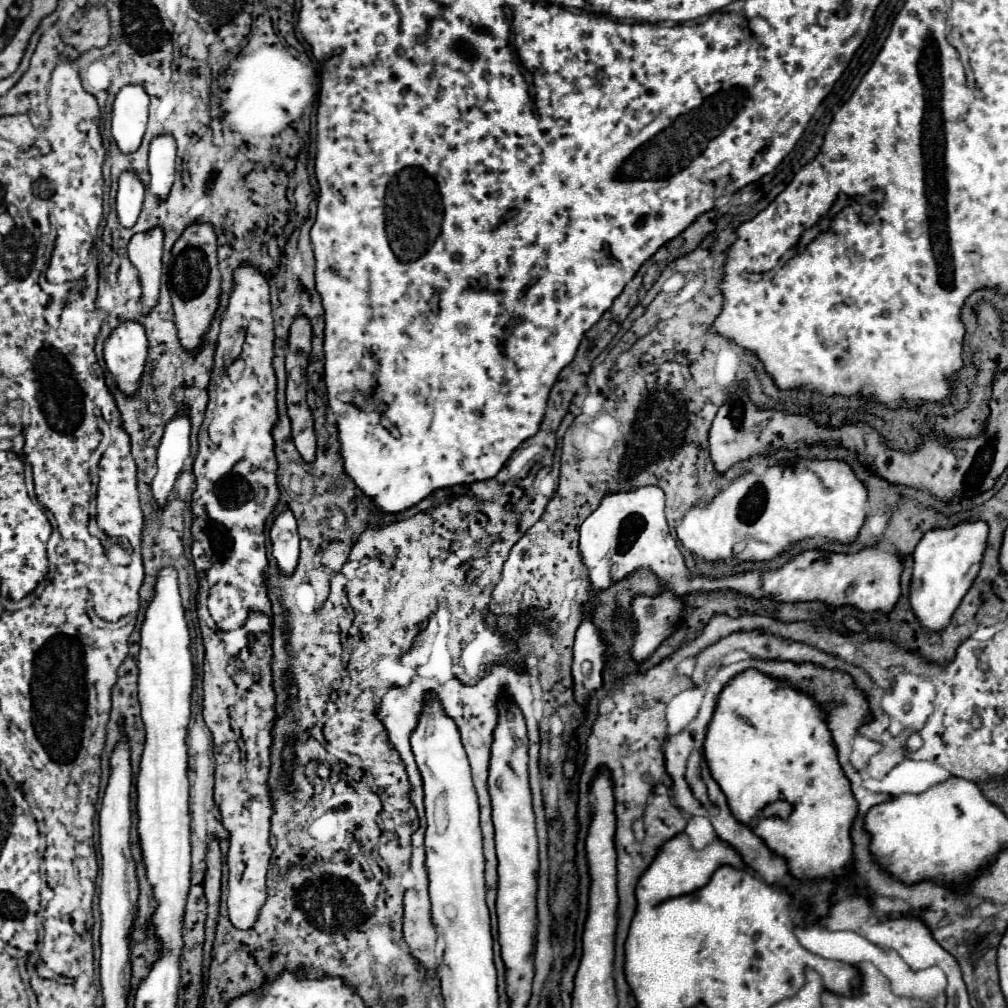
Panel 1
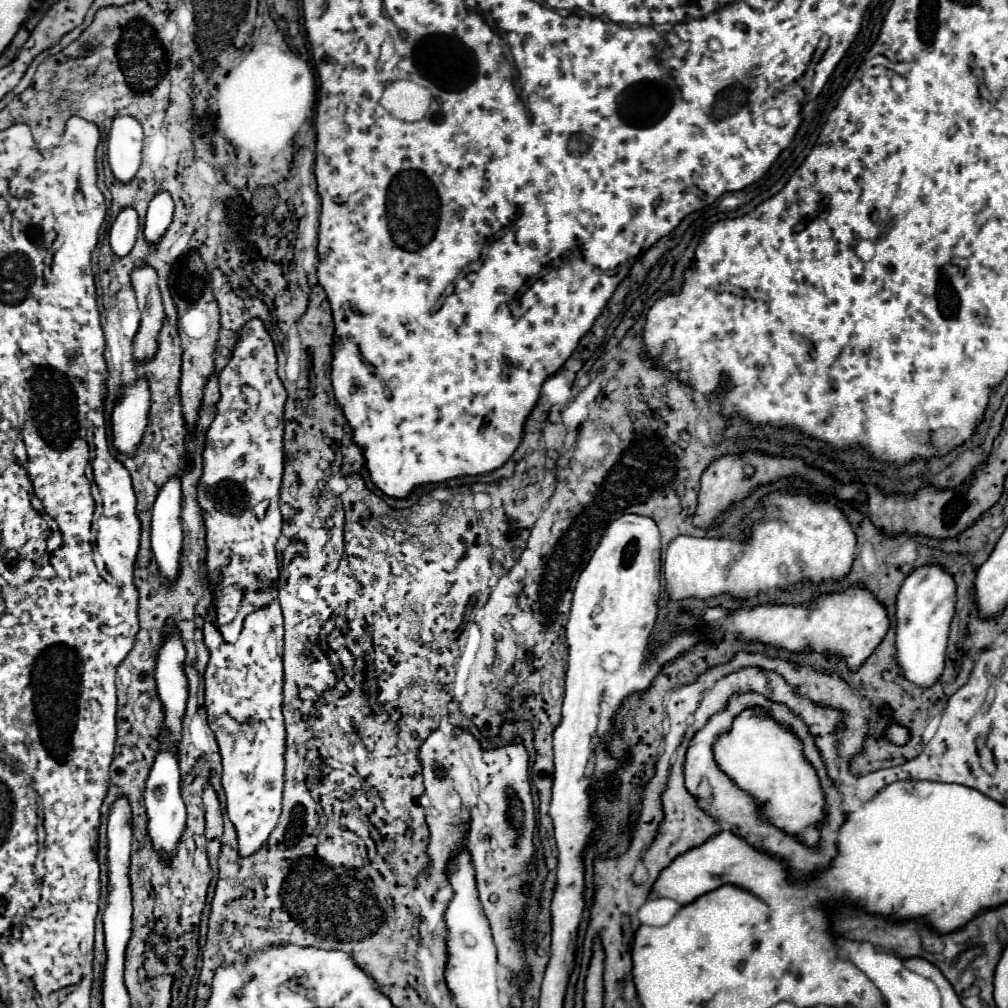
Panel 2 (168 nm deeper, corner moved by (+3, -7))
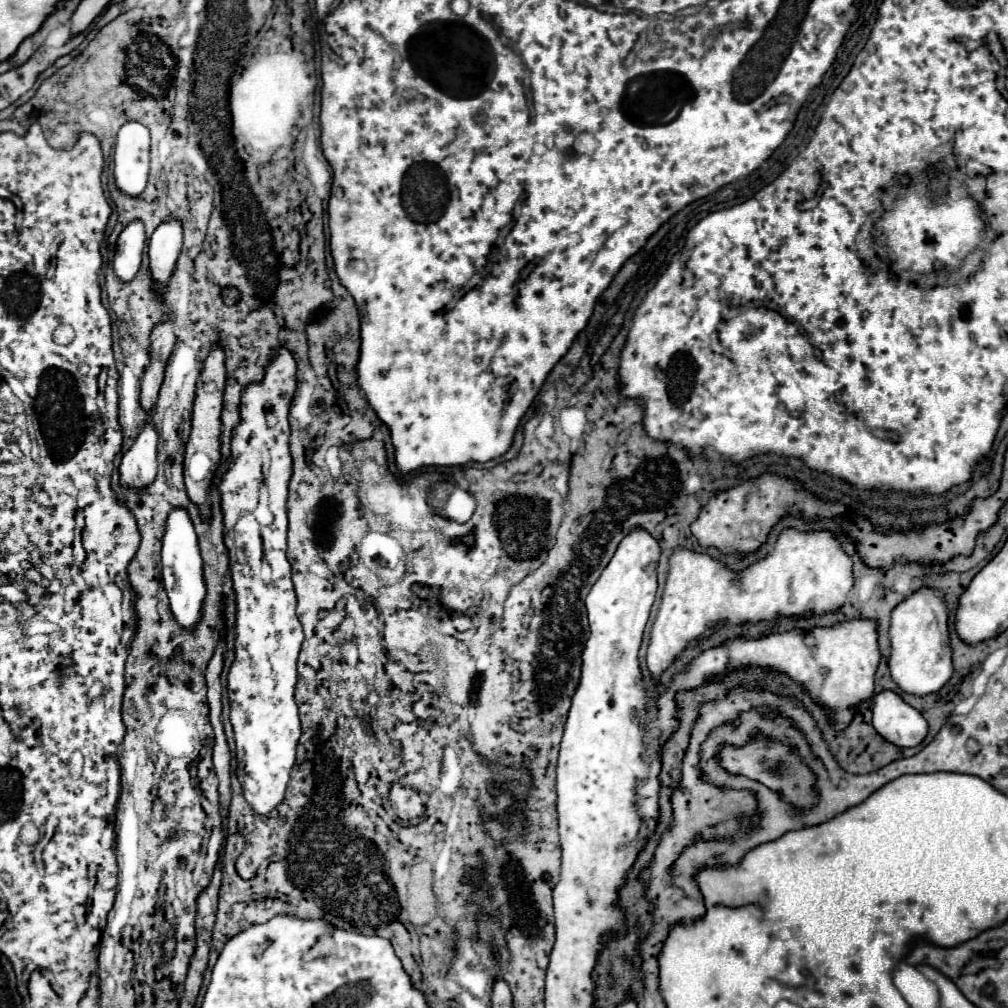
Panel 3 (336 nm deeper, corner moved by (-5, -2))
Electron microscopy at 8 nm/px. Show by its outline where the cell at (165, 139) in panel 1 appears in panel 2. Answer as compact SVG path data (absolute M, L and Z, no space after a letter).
M159 192L147 210L147 220L145 220L145 230L143 236L149 244L157 244L159 238L167 232L169 224L173 220L173 200L167 192Z

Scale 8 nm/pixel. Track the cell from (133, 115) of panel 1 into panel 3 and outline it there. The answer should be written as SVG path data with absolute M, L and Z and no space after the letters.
M129 121L119 129L113 163L117 187L137 197L145 189L149 173L149 129L145 125Z

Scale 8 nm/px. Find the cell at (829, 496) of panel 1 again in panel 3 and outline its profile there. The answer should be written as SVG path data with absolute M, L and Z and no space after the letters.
M785 527L777 537L777 543L767 553L765 559L749 565L743 571L729 569L723 561L713 559L707 553L695 553L691 549L677 549L669 559L669 573L663 591L663 601L659 605L657 619L651 629L649 649L647 649L647 667L653 677L659 677L661 671L689 645L697 639L707 637L719 621L743 623L743 621L763 621L775 619L779 615L805 615L805 613L825 613L837 611L847 593L853 587L853 561L843 549L841 541L833 531L799 531Z

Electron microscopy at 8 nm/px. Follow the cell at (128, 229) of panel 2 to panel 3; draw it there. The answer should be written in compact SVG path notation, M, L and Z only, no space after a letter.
M141 219L131 221L119 235L117 239L117 253L115 253L115 275L121 281L131 281L131 277L135 277L139 265L141 265L141 255L143 255L143 247L145 247L145 227Z

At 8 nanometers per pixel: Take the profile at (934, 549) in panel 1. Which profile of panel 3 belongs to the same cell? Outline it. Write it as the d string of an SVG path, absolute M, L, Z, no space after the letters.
M921 587L909 597L905 597L891 613L891 657L889 657L889 671L893 681L905 691L913 695L929 695L939 691L953 675L953 651L949 643L949 623L947 623L947 601L943 601L943 593L933 587Z

